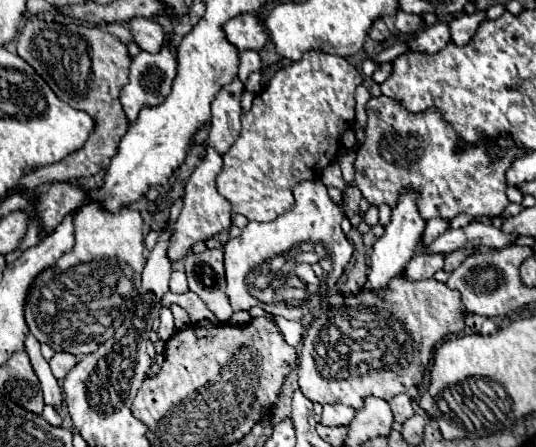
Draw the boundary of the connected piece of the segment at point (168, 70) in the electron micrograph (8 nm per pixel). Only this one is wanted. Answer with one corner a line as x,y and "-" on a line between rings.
158,17
158,23
164,29
164,45
158,53
138,53
130,63
130,83
120,93
120,103
124,107
124,113
130,123
138,119
138,113
144,107
156,107
166,101
166,97
172,91
172,83
178,75
178,49
172,47
172,35
174,35
174,23
166,17

